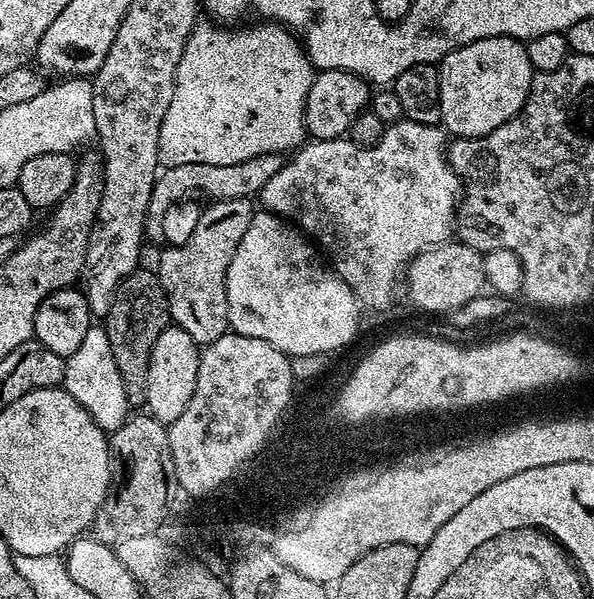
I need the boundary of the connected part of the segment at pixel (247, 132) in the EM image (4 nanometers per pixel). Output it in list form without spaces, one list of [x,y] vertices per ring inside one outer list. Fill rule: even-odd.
[[[198,22],[193,27],[193,33],[187,38],[187,46],[183,46],[183,58],[179,58],[179,66],[175,74],[175,90],[171,94],[171,106],[167,106],[167,114],[163,114],[163,126],[159,130],[158,161],[162,165],[175,164],[210,164],[211,166],[231,166],[235,162],[247,162],[259,154],[272,152],[284,153],[285,148],[296,150],[306,143],[305,131],[305,103],[307,94],[311,90],[311,82],[315,75],[313,63],[296,35],[290,29],[277,22],[253,22],[250,28],[245,26],[222,26],[217,22]]]

